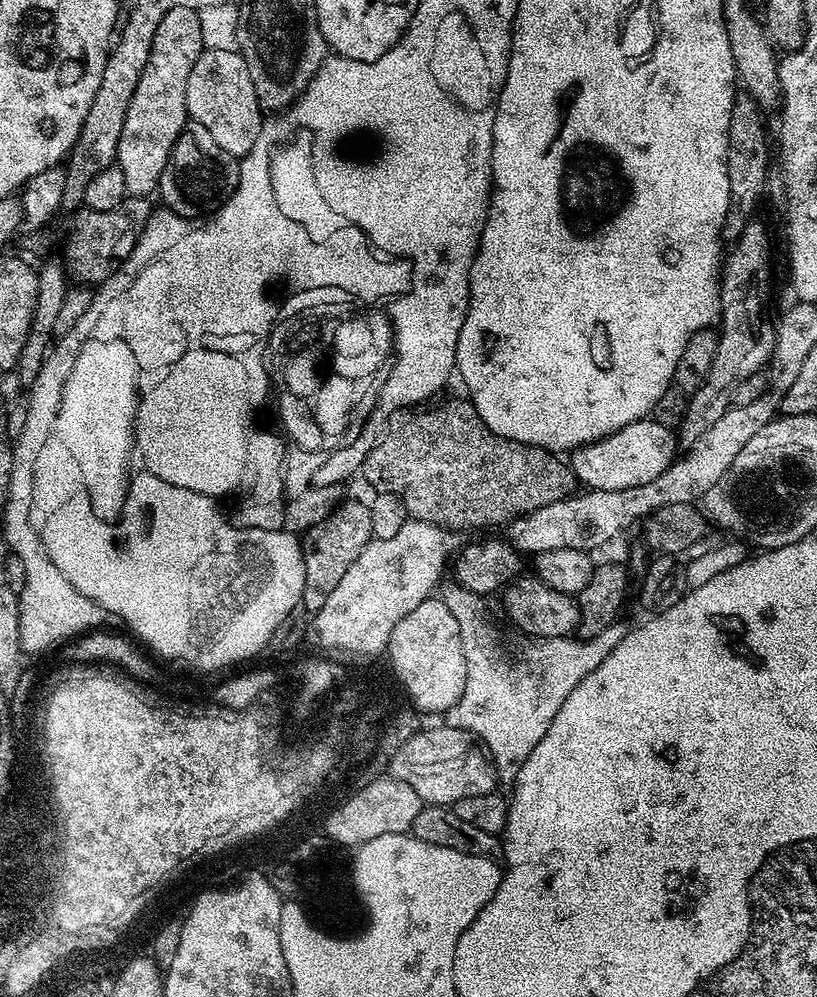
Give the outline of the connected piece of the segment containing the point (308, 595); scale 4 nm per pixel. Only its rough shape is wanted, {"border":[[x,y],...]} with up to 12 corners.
{"border":[[348,500],[302,536],[302,608],[326,606],[374,539]]}

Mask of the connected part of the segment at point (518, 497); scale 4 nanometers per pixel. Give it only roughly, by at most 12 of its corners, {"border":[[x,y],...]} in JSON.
{"border":[[471,399],[390,417],[373,493],[456,533],[577,491],[559,455]]}

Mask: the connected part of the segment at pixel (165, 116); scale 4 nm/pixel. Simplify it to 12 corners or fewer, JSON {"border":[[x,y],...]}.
{"border":[[173,4],[128,100],[115,163],[153,195],[189,123],[206,48],[199,11]]}

